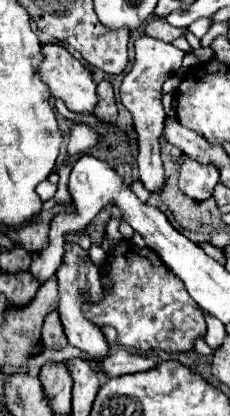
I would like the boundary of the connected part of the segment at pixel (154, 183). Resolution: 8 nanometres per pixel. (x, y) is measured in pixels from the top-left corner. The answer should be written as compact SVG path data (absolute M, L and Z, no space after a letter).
M140 36L136 40L136 62L134 62L132 70L124 76L124 82L120 86L122 104L132 112L134 128L138 132L140 154L138 154L136 162L138 162L140 182L144 184L144 188L148 192L156 192L156 194L160 194L166 184L164 166L162 166L162 158L160 158L160 136L162 136L162 128L164 128L164 120L166 120L162 100L160 100L162 84L180 70L182 58L184 58L184 52L178 50L176 46L150 38L150 36Z

